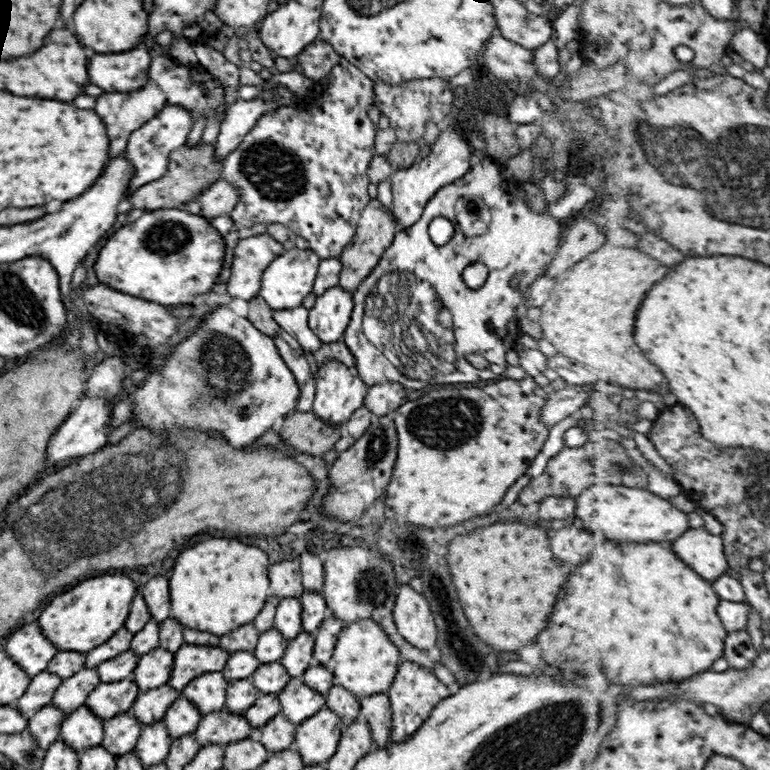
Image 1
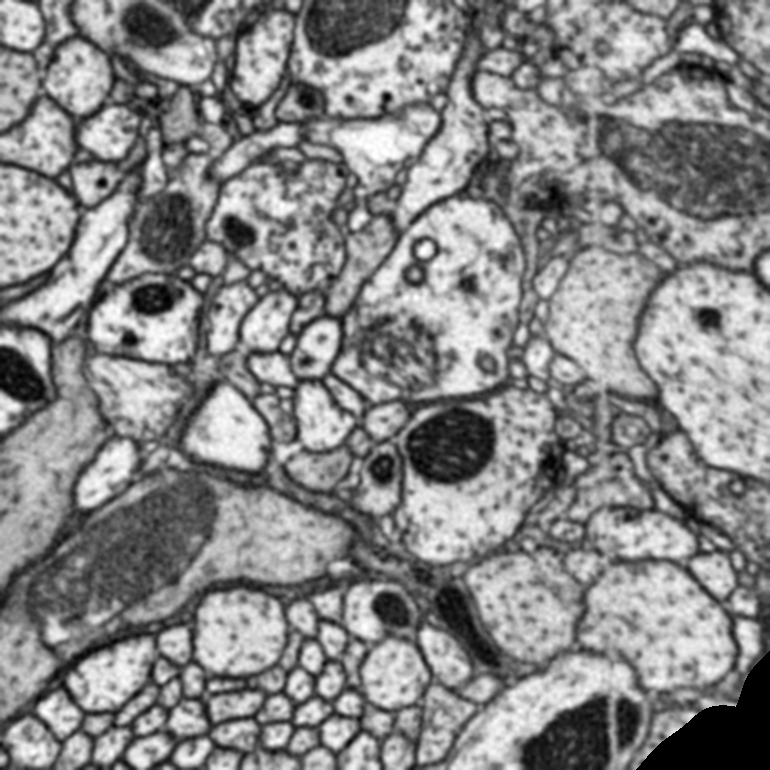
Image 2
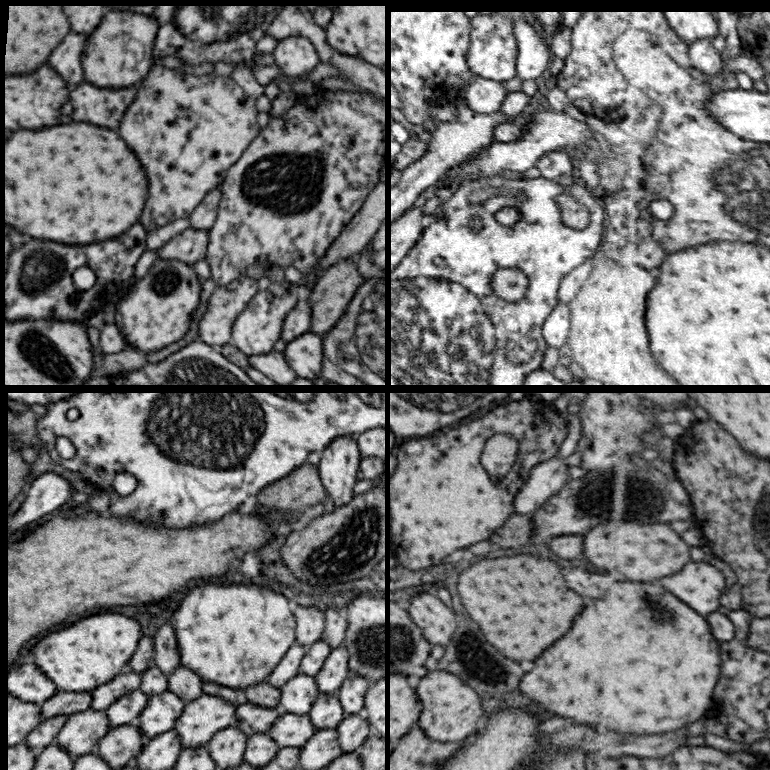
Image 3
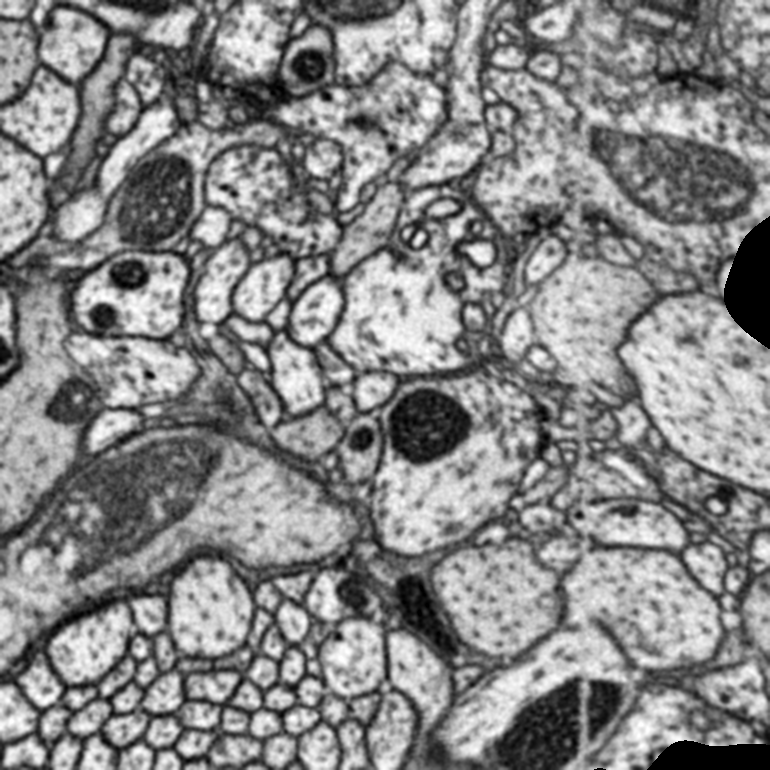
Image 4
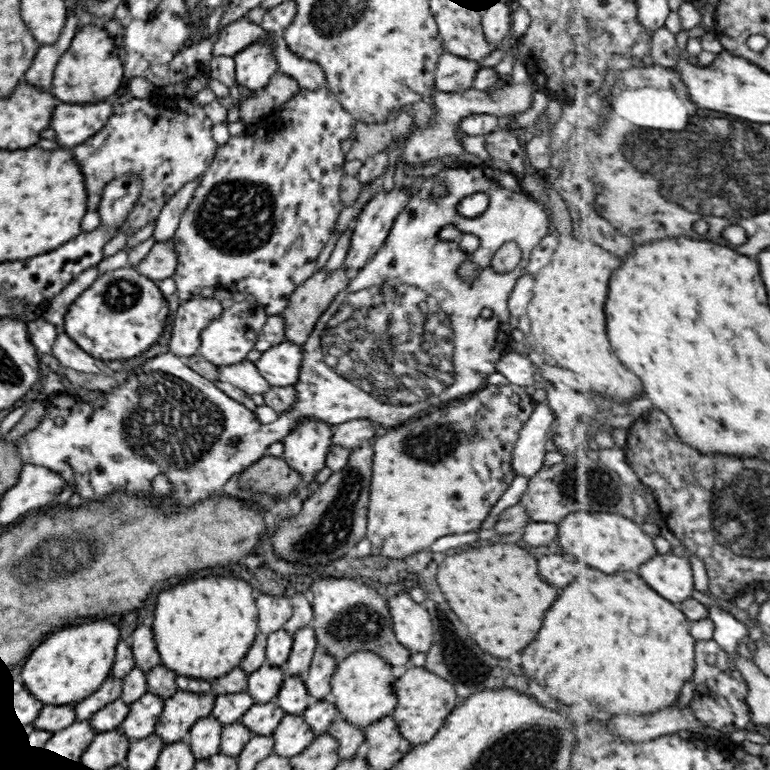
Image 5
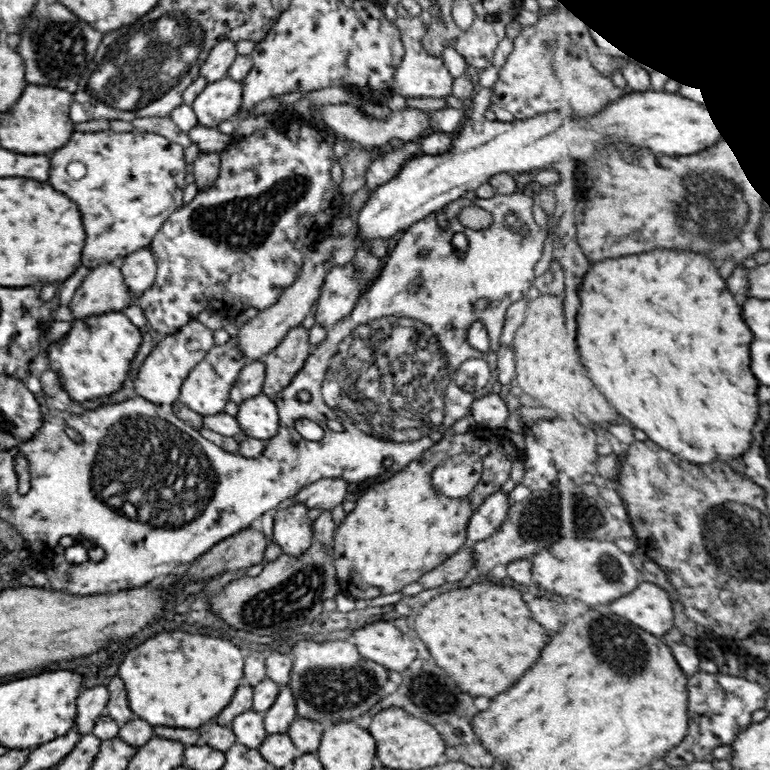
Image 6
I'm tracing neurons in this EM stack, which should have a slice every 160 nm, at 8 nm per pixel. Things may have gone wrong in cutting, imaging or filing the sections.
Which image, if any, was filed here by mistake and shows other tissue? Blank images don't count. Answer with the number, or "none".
none

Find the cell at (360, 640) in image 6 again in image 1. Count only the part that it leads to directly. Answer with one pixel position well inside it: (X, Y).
(411, 614)

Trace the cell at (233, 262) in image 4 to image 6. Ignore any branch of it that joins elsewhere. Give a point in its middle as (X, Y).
(160, 377)

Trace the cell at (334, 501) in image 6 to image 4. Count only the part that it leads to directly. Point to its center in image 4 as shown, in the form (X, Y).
(370, 391)

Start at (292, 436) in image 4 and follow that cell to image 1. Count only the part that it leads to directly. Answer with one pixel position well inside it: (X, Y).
(304, 431)

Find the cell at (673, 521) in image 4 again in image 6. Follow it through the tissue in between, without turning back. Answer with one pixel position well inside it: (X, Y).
(573, 568)

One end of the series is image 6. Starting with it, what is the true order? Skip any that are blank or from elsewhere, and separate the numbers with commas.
6, 3, 5, 1, 2, 4

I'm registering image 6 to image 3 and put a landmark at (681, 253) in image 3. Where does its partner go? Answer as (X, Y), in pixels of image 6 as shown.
(612, 274)

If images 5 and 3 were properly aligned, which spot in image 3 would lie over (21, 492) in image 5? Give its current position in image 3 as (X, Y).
(57, 480)

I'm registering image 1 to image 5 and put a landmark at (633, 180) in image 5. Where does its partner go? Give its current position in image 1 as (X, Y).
(675, 187)

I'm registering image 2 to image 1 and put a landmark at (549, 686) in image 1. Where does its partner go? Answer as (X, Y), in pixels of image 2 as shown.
(570, 698)

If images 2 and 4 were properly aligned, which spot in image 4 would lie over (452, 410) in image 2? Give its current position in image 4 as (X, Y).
(430, 398)

